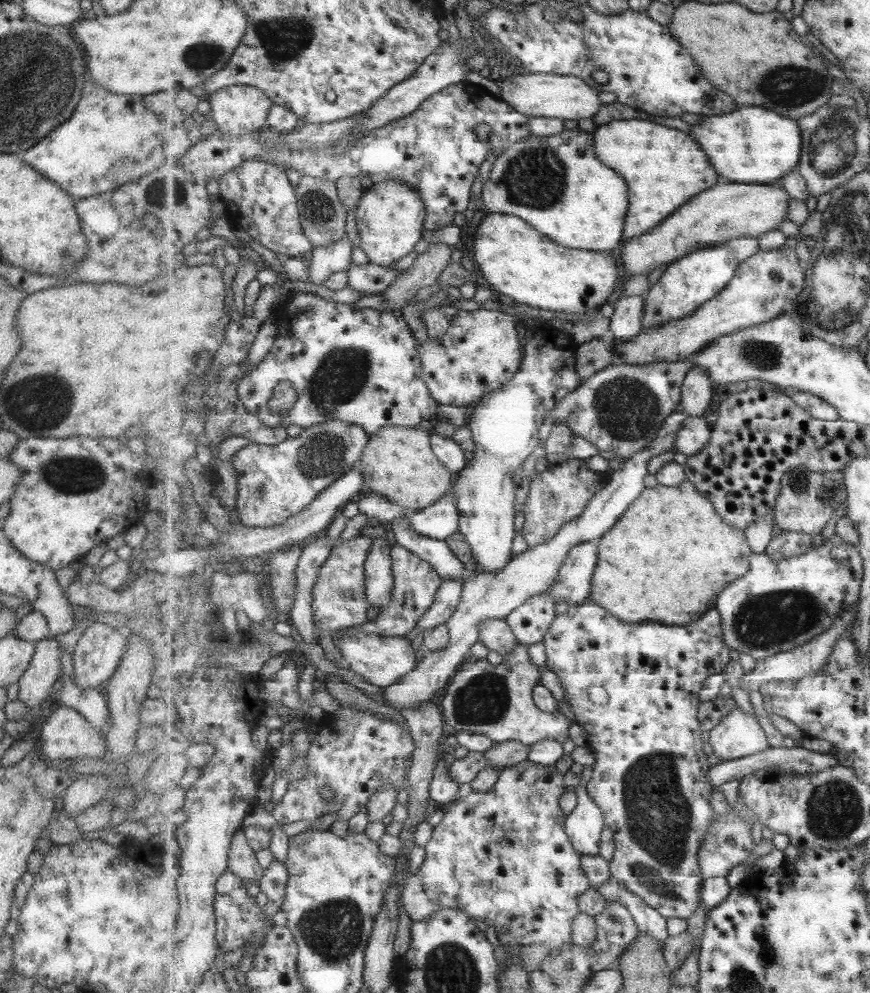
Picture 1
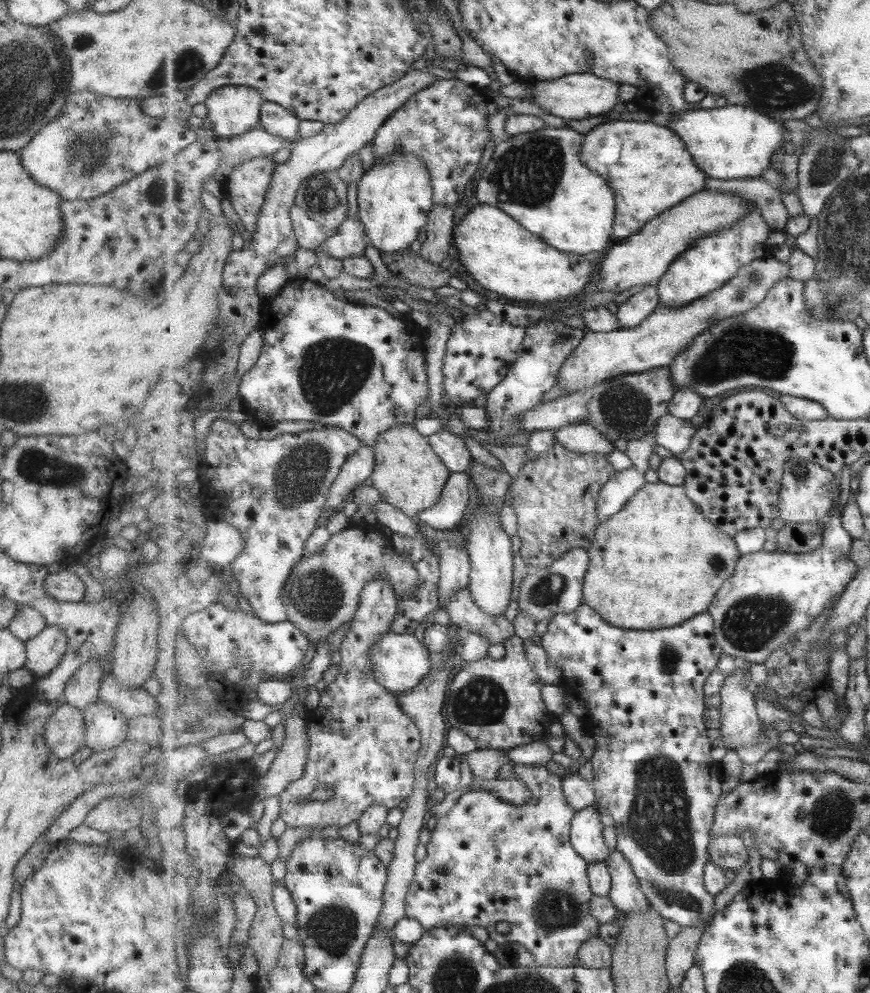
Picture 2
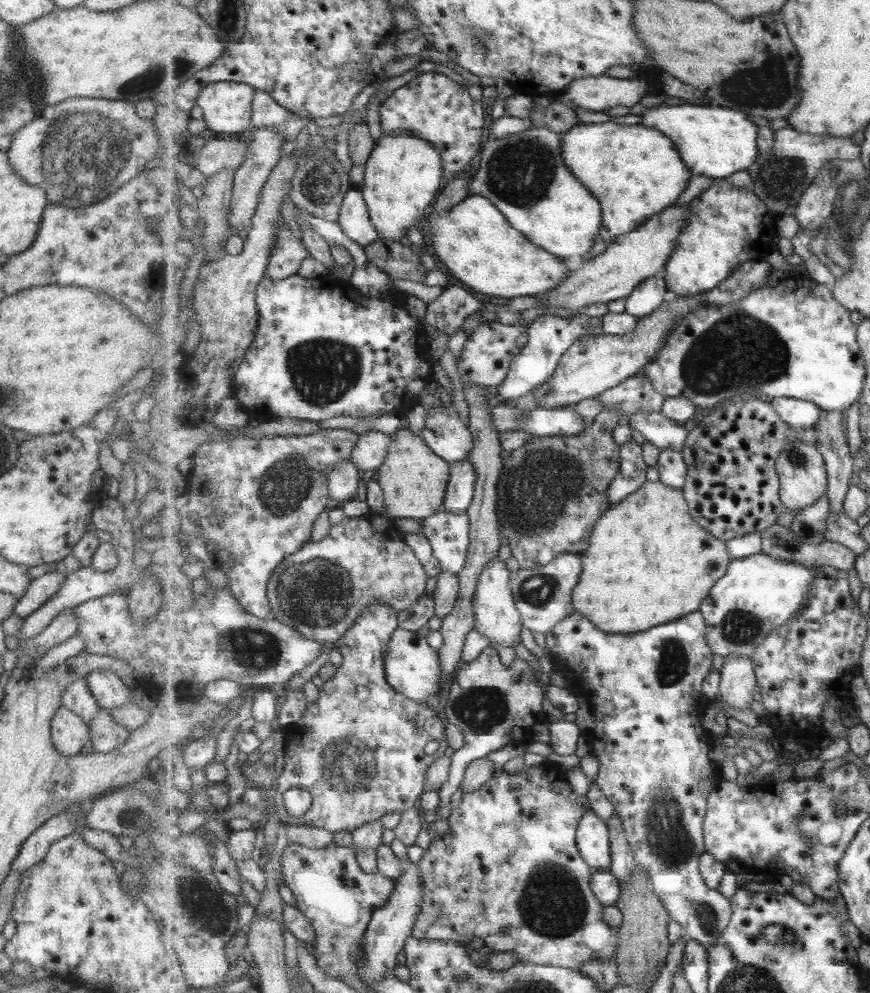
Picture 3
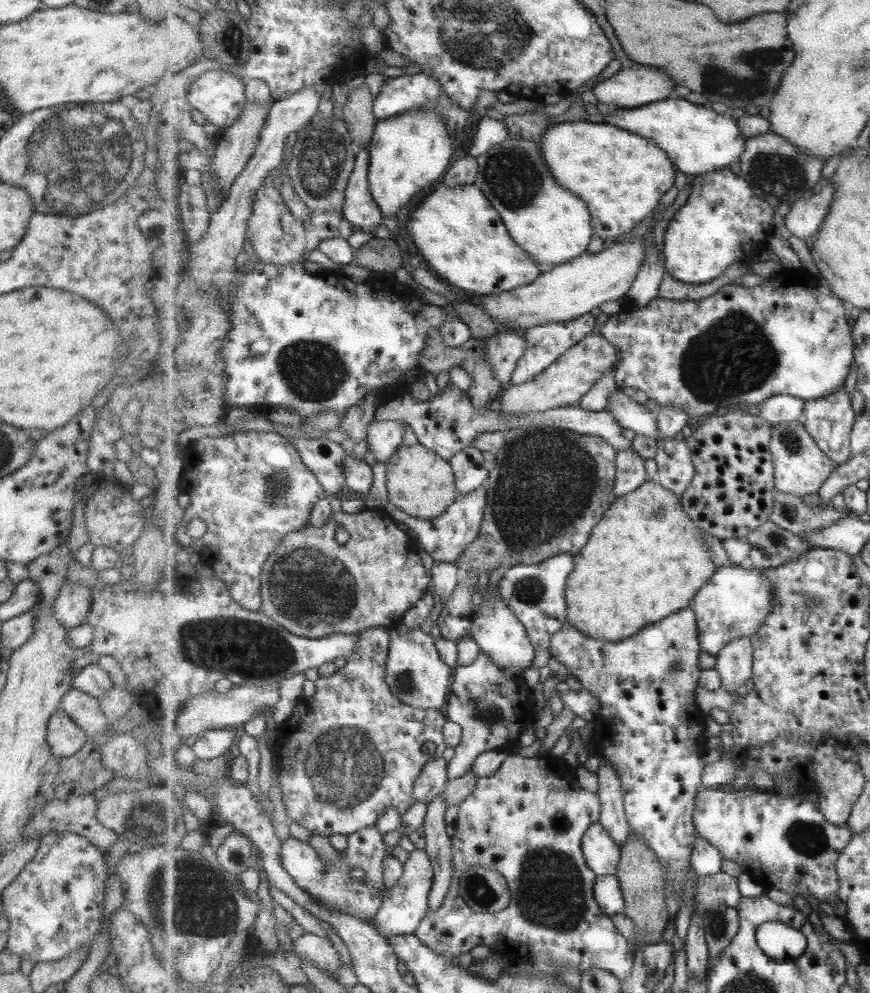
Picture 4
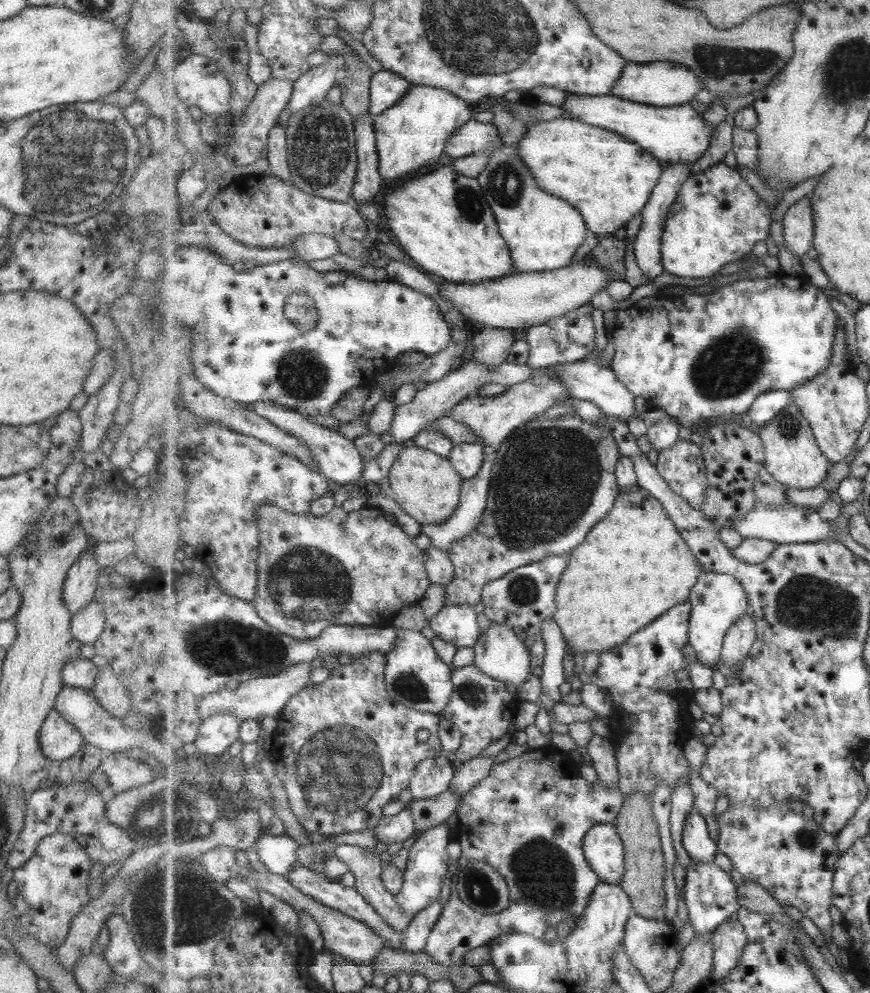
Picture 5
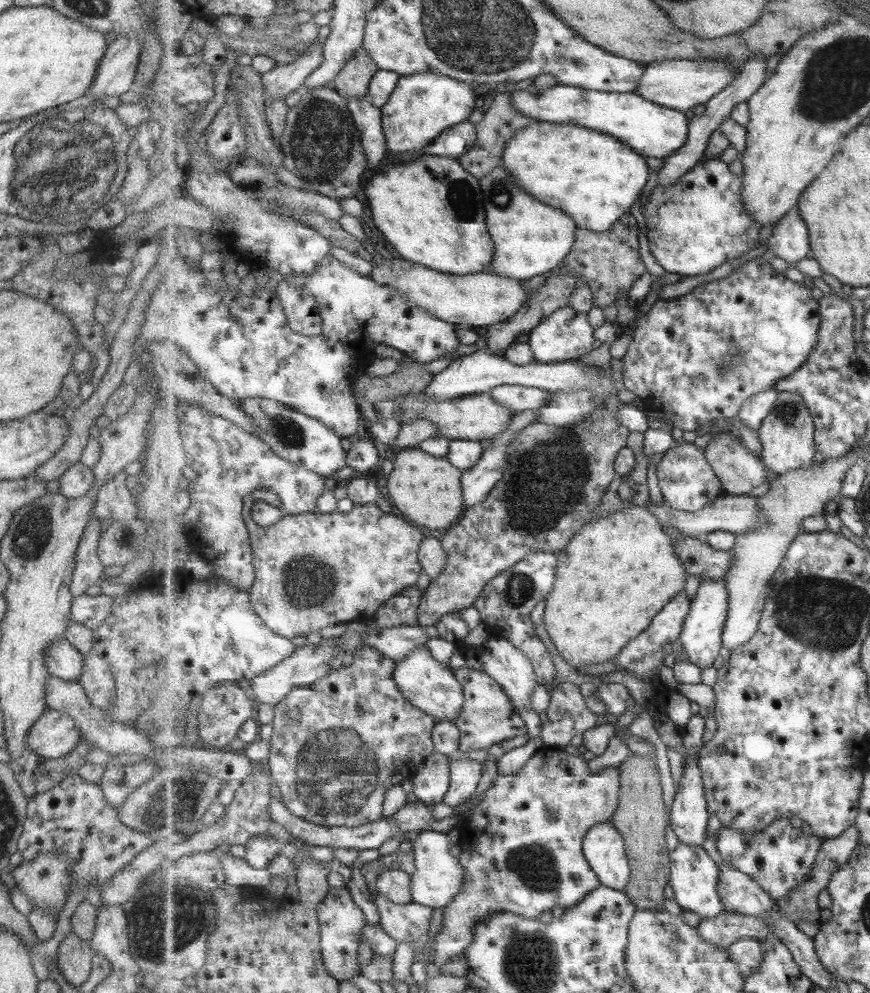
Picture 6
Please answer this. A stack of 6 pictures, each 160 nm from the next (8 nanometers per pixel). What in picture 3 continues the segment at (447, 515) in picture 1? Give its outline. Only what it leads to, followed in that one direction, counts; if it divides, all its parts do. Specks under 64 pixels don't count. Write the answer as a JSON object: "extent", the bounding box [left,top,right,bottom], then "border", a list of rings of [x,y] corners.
{"extent":[444,458,478,515],"border":[[[469,458],[451,464],[451,478],[444,509],[463,515],[471,506],[476,491],[478,474]]]}

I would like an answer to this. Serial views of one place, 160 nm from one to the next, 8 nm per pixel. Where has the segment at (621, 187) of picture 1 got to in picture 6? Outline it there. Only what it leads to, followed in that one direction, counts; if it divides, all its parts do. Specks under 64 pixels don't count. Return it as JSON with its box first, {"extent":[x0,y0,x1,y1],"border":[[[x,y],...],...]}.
{"extent":[480,163,576,280],"border":[[[504,163],[480,179],[484,190],[489,234],[496,243],[490,271],[517,280],[549,274],[557,270],[576,241],[576,222],[561,210],[555,210],[531,194],[525,194],[516,178],[505,170]]]}

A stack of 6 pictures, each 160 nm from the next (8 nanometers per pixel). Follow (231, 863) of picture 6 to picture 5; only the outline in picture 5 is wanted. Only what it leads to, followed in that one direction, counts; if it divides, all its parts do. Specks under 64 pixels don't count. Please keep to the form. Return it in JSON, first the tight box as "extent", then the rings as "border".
{"extent":[250,870,386,966],"border":[[[255,870],[250,874],[250,878],[254,878],[258,890],[266,890],[294,906],[299,914],[305,913],[313,917],[323,935],[325,950],[340,954],[351,963],[358,965],[370,964],[373,966],[376,956],[386,947],[385,938],[380,937],[377,931],[373,931],[365,924],[342,914],[339,910],[325,906],[314,898],[303,894],[301,890],[290,883],[287,876],[273,874],[269,871],[257,872]]]}

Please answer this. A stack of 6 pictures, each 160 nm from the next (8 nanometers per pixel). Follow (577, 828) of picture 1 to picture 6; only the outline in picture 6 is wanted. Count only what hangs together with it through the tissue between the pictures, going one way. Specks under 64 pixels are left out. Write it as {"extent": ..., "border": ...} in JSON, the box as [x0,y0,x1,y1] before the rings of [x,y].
{"extent":[584,822,632,891],"border":[[[603,822],[584,838],[584,854],[596,871],[603,886],[625,891],[632,878],[632,868],[626,854],[624,834],[614,824]]]}

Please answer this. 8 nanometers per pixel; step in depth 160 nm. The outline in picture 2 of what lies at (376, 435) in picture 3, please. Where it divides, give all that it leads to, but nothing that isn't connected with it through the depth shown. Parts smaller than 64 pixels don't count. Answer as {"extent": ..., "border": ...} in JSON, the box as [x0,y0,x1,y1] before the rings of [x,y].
{"extent":[325,445,376,515],"border":[[[363,445],[360,450],[357,450],[357,454],[349,457],[332,486],[332,493],[325,508],[326,515],[334,512],[335,506],[339,506],[343,500],[349,498],[355,486],[369,483],[375,467],[376,454],[371,446]]]}

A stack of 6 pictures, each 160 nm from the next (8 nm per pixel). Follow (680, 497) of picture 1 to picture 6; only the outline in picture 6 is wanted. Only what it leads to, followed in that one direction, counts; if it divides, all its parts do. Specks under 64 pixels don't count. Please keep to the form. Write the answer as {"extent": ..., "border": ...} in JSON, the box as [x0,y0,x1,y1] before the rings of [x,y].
{"extent":[544,506,689,673],"border":[[[634,506],[627,509],[619,510],[610,514],[607,518],[601,518],[594,521],[595,524],[589,522],[585,523],[585,530],[581,530],[581,534],[577,534],[577,538],[572,538],[573,542],[562,550],[556,553],[559,559],[559,565],[556,570],[556,585],[553,592],[549,594],[546,600],[546,611],[544,614],[544,624],[546,630],[550,635],[556,650],[560,656],[577,672],[583,673],[583,666],[589,664],[603,664],[607,660],[616,660],[621,651],[637,638],[643,634],[653,619],[663,610],[681,591],[684,591],[685,582],[689,578],[687,570],[685,570],[684,563],[680,561],[679,555],[676,553],[675,544],[673,540],[665,533],[665,529],[660,523],[660,519],[648,509],[646,506]]]}

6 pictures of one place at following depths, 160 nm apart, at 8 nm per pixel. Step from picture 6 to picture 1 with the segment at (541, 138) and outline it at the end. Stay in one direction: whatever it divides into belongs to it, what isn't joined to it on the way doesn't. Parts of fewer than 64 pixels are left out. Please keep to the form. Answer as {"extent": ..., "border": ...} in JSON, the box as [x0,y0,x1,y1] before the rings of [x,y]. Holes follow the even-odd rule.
{"extent":[593,119,719,241],"border":[[[639,119],[635,120],[635,126],[631,121],[625,121],[621,126],[623,128],[613,130],[611,126],[605,124],[596,127],[593,133],[596,139],[597,158],[607,166],[613,166],[613,170],[617,170],[629,182],[631,188],[629,202],[633,206],[629,210],[629,218],[624,226],[624,236],[628,241],[655,229],[659,222],[668,219],[675,210],[679,210],[679,206],[687,204],[695,194],[701,194],[703,190],[715,186],[719,176],[711,166],[707,154],[689,134],[661,124],[653,124],[645,128],[645,124]],[[651,134],[653,134],[653,148],[651,148]],[[633,152],[635,154],[647,152],[649,156],[639,158],[633,156]]]}

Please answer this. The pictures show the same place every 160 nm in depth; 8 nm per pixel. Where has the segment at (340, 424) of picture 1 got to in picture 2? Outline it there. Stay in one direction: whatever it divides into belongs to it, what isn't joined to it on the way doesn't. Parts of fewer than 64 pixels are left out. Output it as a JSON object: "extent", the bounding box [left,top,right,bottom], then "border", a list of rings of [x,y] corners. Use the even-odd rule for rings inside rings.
{"extent":[194,417,362,623],"border":[[[218,417],[212,424],[211,433],[202,448],[202,456],[194,464],[198,472],[204,473],[203,494],[195,506],[201,517],[218,517],[242,532],[244,549],[229,567],[232,568],[231,575],[236,579],[236,587],[261,620],[276,623],[288,619],[284,590],[289,575],[304,557],[307,541],[314,530],[325,519],[326,504],[343,465],[362,446],[356,435],[330,425],[322,430],[282,434],[273,440],[253,440],[241,432],[239,424],[225,417]],[[257,488],[260,488],[259,496],[255,496]]]}

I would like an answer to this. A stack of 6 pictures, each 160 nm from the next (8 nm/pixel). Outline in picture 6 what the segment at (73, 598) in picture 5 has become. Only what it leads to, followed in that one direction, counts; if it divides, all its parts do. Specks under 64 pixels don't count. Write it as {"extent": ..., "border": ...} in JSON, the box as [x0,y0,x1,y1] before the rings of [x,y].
{"extent":[69,516,104,598],"border":[[[90,516],[82,535],[79,537],[74,552],[75,564],[69,583],[69,592],[73,598],[83,595],[88,586],[97,584],[99,578],[103,576],[104,566],[101,564],[96,553],[98,538],[103,529],[103,524],[95,517]]]}

